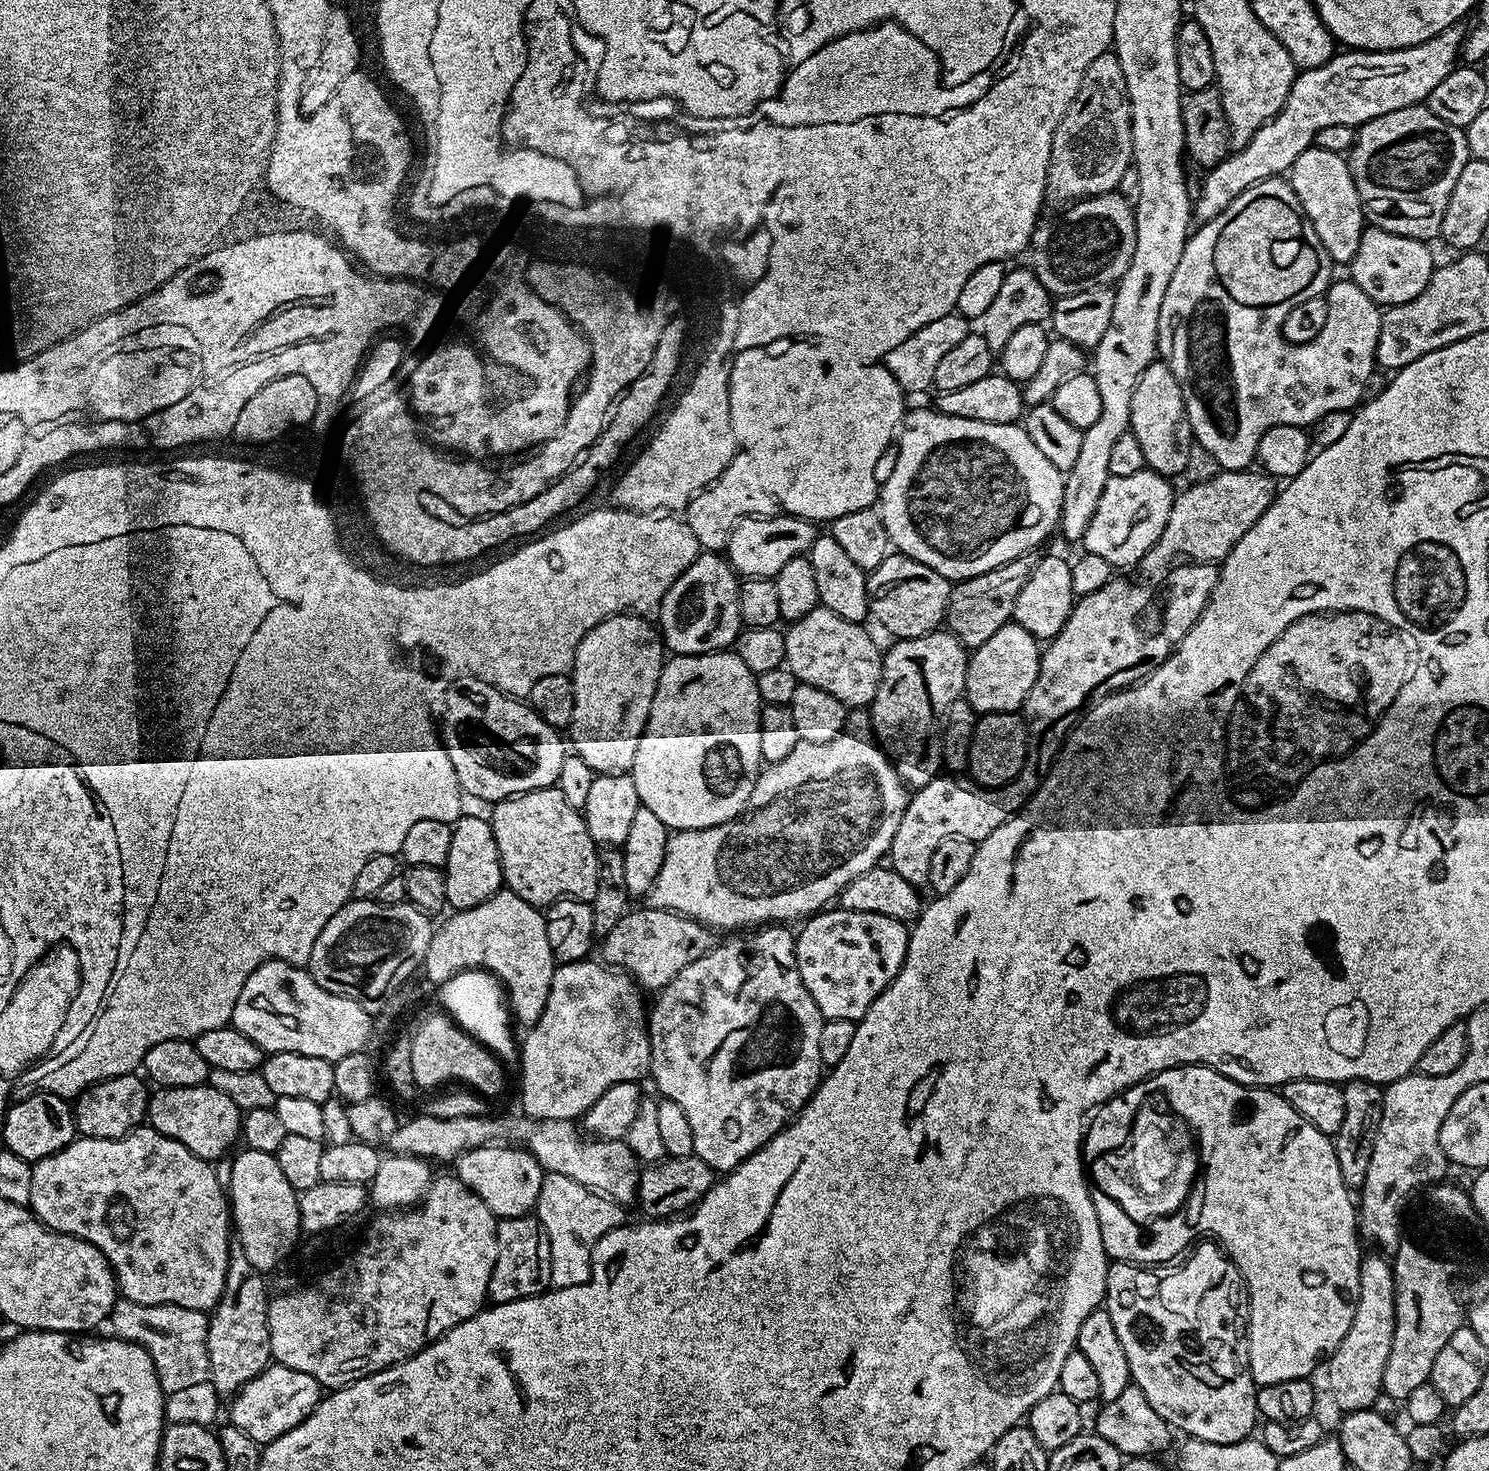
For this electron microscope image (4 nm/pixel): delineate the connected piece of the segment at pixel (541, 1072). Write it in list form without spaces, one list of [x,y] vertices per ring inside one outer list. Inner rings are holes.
[[[585,958],[574,962],[573,964],[560,964],[552,973],[552,981],[550,982],[550,994],[546,998],[546,1006],[542,1010],[542,1014],[538,1018],[538,1022],[531,1025],[527,1029],[528,1032],[524,1036],[524,1044],[519,1045],[519,1063],[520,1070],[520,1104],[523,1115],[532,1116],[535,1120],[571,1120],[583,1117],[585,1112],[590,1110],[590,1106],[594,1106],[594,1102],[598,1102],[598,1098],[602,1098],[602,1094],[606,1094],[606,1090],[610,1090],[610,1086],[614,1086],[618,1082],[626,1082],[627,1080],[639,1081],[640,1075],[649,1071],[652,1062],[652,1047],[648,1041],[648,1024],[650,1021],[649,1013],[644,1010],[644,1000],[641,989],[635,980],[628,975],[626,971],[617,970],[612,966],[605,966],[603,963],[595,964],[592,958]]]

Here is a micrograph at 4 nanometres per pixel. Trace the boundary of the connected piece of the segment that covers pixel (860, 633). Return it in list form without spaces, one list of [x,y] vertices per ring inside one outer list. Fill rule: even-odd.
[[[817,606],[802,618],[791,621],[784,632],[786,654],[784,664],[801,684],[818,686],[826,694],[834,694],[849,709],[871,705],[880,685],[881,649],[876,649],[864,624],[855,624],[834,610]]]

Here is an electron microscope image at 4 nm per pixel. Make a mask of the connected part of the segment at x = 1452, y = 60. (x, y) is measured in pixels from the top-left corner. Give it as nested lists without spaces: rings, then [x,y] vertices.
[[[1453,26],[1442,30],[1437,36],[1431,36],[1426,42],[1415,44],[1409,48],[1391,48],[1385,52],[1367,50],[1344,50],[1344,53],[1333,55],[1322,66],[1303,69],[1292,83],[1290,94],[1279,113],[1266,121],[1246,142],[1244,148],[1237,148],[1218,166],[1207,169],[1204,185],[1200,188],[1200,197],[1194,200],[1194,220],[1197,225],[1210,222],[1234,202],[1238,194],[1242,194],[1259,180],[1269,180],[1271,176],[1280,176],[1291,169],[1292,163],[1308,148],[1313,147],[1318,130],[1326,126],[1350,126],[1355,129],[1361,124],[1370,122],[1382,114],[1390,114],[1394,110],[1414,108],[1423,105],[1428,99],[1430,90],[1446,78],[1452,69],[1457,67],[1464,47],[1465,29]]]

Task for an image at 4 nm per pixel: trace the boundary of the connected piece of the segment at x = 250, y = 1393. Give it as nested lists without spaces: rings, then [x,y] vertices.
[[[272,1362],[231,1397],[230,1422],[238,1426],[238,1430],[250,1434],[250,1438],[254,1438],[257,1444],[266,1446],[282,1434],[294,1430],[294,1426],[301,1424],[320,1405],[321,1399],[321,1386],[314,1378],[310,1378],[310,1374],[302,1374],[302,1370],[290,1370]]]

